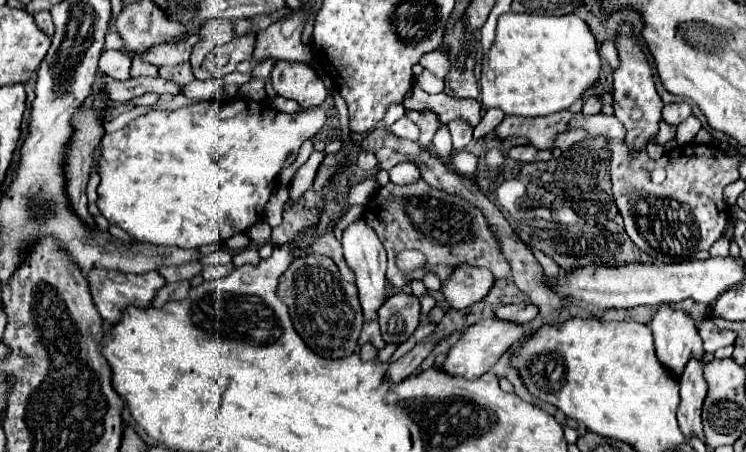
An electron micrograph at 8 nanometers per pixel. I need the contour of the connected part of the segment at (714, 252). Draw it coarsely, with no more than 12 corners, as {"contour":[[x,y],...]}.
{"contour":[[720,238],[709,249],[710,256],[727,257],[729,240]]}

